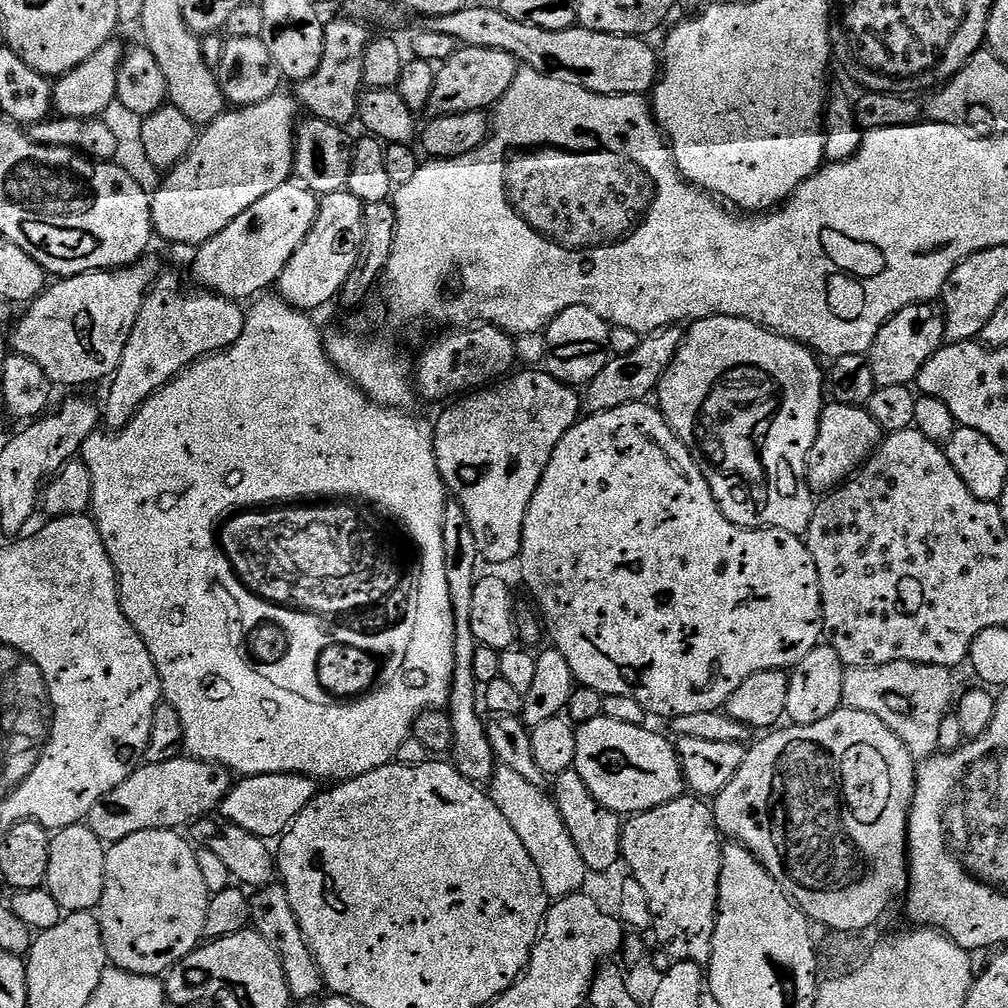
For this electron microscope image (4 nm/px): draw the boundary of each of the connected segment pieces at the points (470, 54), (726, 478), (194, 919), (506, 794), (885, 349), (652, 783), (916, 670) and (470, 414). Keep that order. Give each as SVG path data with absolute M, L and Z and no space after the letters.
M457 47L456 53L436 68L434 94L430 94L427 111L438 117L495 109L506 90L510 90L517 71L518 61L502 50Z
M707 316L705 320L697 320L691 325L689 332L683 333L680 348L670 366L664 371L664 377L658 385L658 407L664 413L666 422L674 430L674 434L690 450L696 465L702 470L722 514L739 528L777 528L790 534L803 537L812 521L814 493L808 486L808 455L818 438L820 415L826 403L826 372L820 369L821 361L817 353L797 340L779 336L769 328L758 326L749 320L737 316Z
M171 828L142 830L122 838L105 851L106 878L98 909L102 942L108 963L134 975L163 977L182 958L199 948L205 939L206 910L210 893L202 879L196 848Z
M499 765L494 771L488 793L521 839L534 861L534 866L538 866L538 874L548 897L572 896L581 891L585 887L583 884L590 879L590 873L586 862L578 853L578 848L574 846L565 823L562 822L555 801L549 795L547 797L543 789L534 786L504 765Z
M935 303L906 306L890 317L882 330L878 330L872 349L866 354L874 382L878 386L911 385L919 376L922 366L926 366L926 362L930 362L932 355L945 343L944 313Z
M602 714L576 728L574 767L590 794L617 814L654 810L686 792L682 766L671 739L668 741L660 732L651 732L648 726L614 722L614 718Z
M910 662L850 668L845 671L842 682L843 707L862 710L866 714L874 714L874 718L882 718L889 730L908 747L909 754L923 762L929 756L937 755L941 747L940 731L944 728L944 719L947 716L949 719L957 695L952 676L954 672L951 668Z
M547 370L539 371L517 371L491 386L465 395L449 403L449 408L434 420L432 437L440 477L451 499L466 510L466 518L470 518L478 542L480 560L484 562L508 564L519 557L522 526L530 498L534 498L534 490L538 490L538 482L554 454L554 446L562 442L562 434L582 416L581 393L575 387L560 383Z

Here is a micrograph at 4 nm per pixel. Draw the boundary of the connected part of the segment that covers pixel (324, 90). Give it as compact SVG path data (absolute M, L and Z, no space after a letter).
M328 20L324 26L324 49L322 62L310 78L295 85L294 99L309 117L325 120L331 124L348 126L351 120L357 119L360 110L360 97L364 88L364 63L366 48L370 43L369 25L359 20Z

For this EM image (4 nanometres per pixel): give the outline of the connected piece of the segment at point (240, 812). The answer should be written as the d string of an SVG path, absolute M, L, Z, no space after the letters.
M297 772L286 774L262 774L237 779L232 789L220 803L219 815L230 820L234 826L242 826L242 830L250 830L250 834L261 838L279 838L302 814L305 806L312 801L318 791L317 781L311 776L299 776Z

